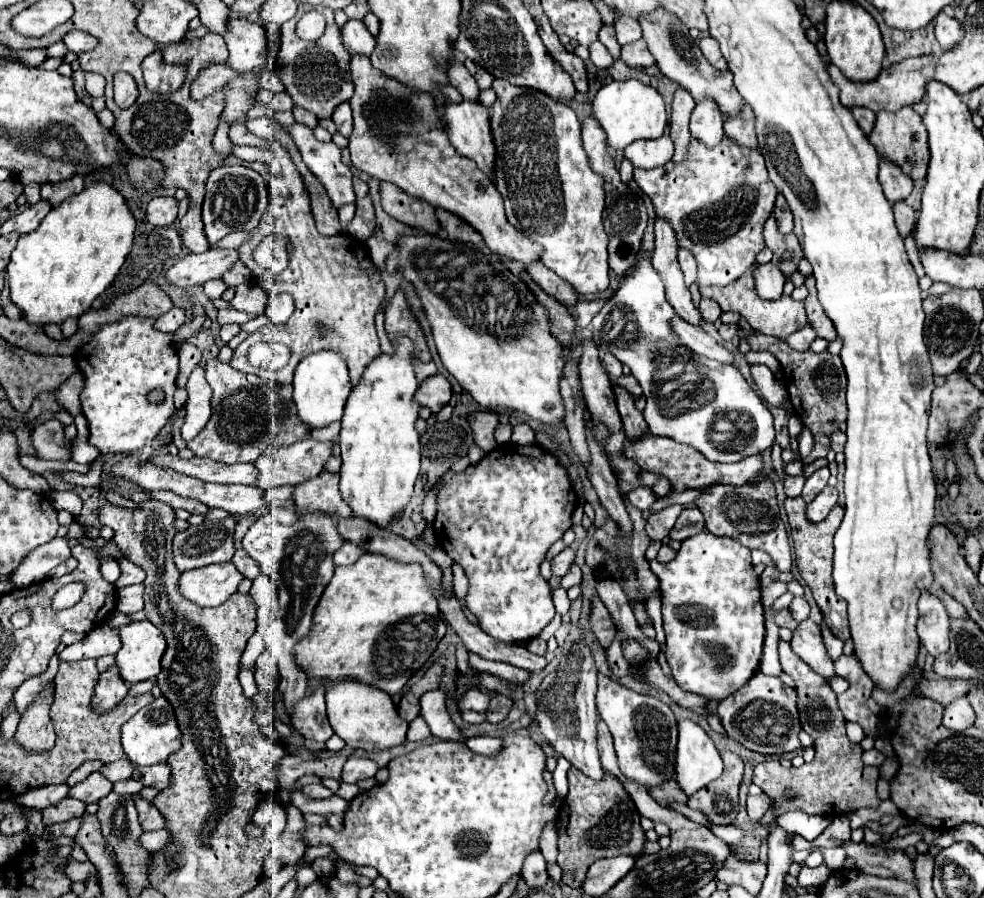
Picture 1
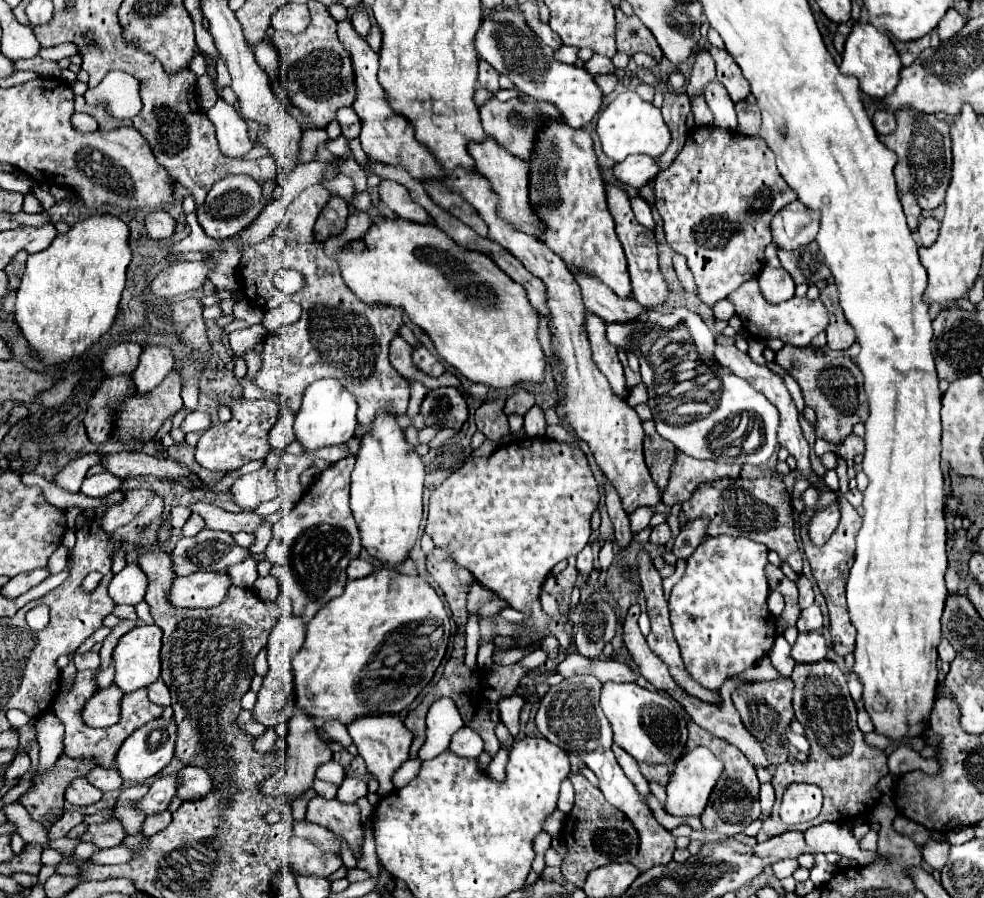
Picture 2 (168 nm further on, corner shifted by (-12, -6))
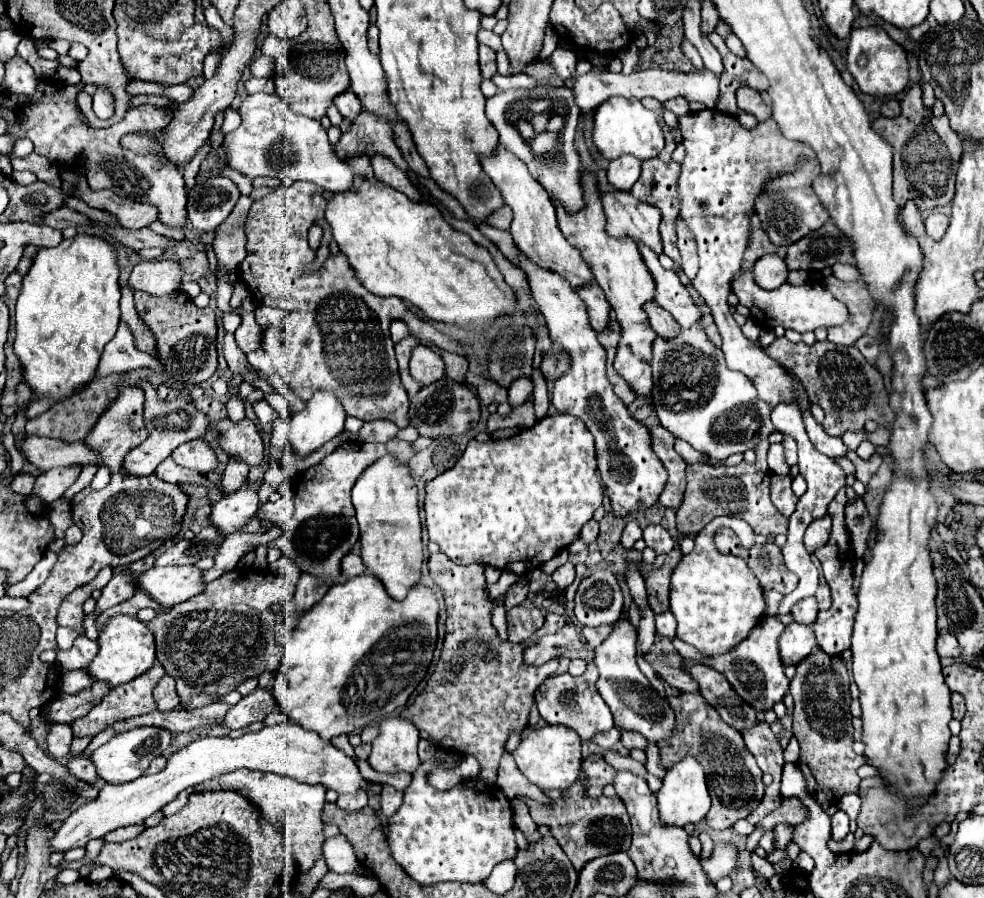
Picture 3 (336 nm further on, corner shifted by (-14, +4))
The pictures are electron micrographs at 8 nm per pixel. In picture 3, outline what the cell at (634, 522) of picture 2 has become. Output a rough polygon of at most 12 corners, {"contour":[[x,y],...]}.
{"contour":[[634,518],[624,526],[620,544],[632,548],[642,538],[640,522]]}

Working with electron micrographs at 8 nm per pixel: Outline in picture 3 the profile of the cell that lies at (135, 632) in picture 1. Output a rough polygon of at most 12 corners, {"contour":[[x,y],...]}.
{"contour":[[114,616],[88,664],[94,680],[118,686],[148,672],[154,634],[142,620]]}

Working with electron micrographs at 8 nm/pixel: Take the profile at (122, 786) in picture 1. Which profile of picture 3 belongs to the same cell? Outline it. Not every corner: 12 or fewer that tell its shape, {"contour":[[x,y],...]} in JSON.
{"contour":[[286,720],[200,738],[164,770],[106,784],[52,852],[142,824],[182,790],[238,768],[376,794],[356,762]]}

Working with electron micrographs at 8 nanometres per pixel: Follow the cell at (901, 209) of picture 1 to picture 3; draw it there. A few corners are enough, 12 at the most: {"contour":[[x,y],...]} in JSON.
{"contour":[[940,212],[926,218],[926,232],[934,240],[944,236],[948,216]]}

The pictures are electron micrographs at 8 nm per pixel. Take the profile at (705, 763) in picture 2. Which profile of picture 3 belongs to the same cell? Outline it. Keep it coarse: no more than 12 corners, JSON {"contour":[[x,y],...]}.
{"contour":[[686,754],[656,792],[660,820],[684,826],[708,814],[704,766]]}

